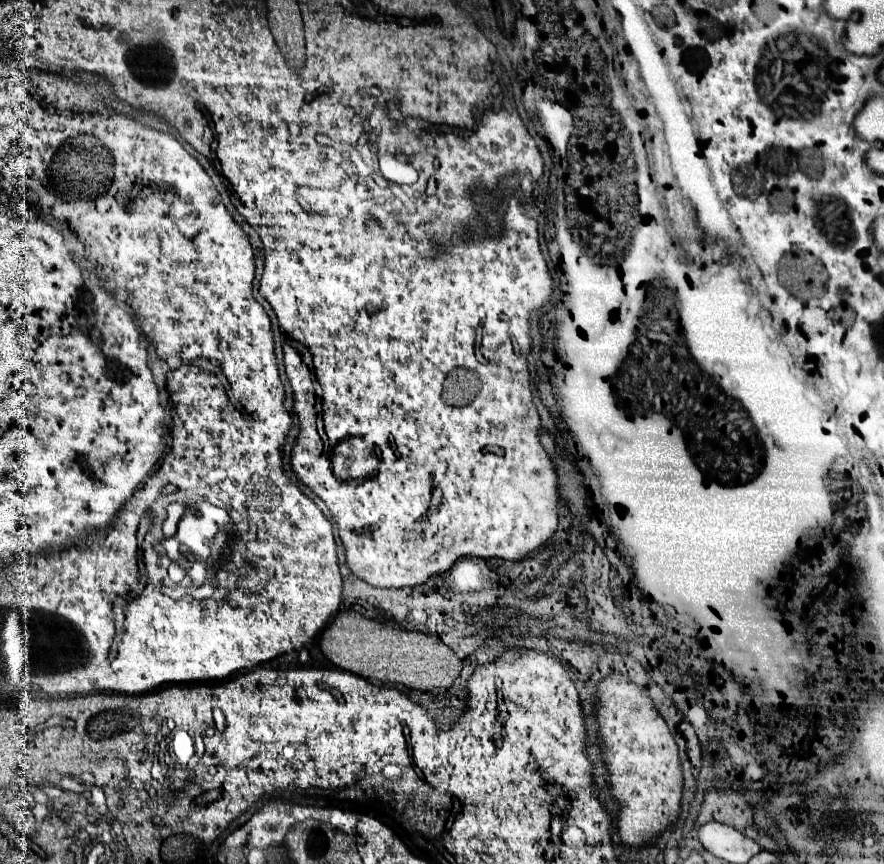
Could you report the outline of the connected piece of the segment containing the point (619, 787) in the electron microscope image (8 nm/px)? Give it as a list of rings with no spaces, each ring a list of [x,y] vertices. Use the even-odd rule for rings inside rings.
[[[620,674],[604,678],[598,694],[598,724],[610,766],[612,794],[620,802],[618,832],[624,844],[646,844],[662,830],[672,826],[680,812],[682,770],[678,746],[666,722],[654,710],[652,700]]]

